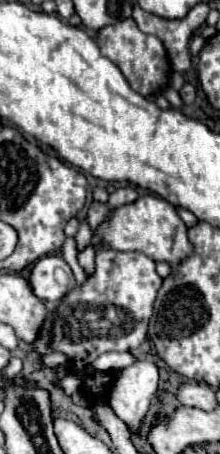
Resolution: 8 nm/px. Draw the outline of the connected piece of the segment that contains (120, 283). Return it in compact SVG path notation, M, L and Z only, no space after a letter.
M97 250L95 272L59 302L51 324L49 348L65 354L67 372L81 380L81 390L93 400L107 404L115 376L113 372L93 370L91 364L105 352L129 352L141 346L147 338L147 324L159 286L161 278L155 272L155 262L143 252Z

